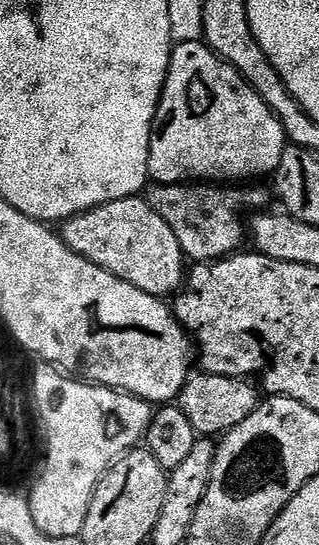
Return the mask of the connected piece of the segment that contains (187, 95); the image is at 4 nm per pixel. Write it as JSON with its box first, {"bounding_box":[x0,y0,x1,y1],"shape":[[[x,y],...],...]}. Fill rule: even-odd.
{"bounding_box":[147,41,288,185],"shape":[[[181,41],[171,50],[171,62],[167,78],[163,84],[163,94],[157,107],[155,123],[151,131],[151,146],[149,147],[149,167],[147,168],[150,180],[157,185],[182,185],[184,183],[247,183],[250,177],[263,177],[274,174],[281,163],[281,155],[288,147],[287,132],[278,117],[271,112],[271,108],[257,95],[257,91],[249,82],[235,70],[228,61],[223,60],[211,50],[211,46],[203,41]]]}

